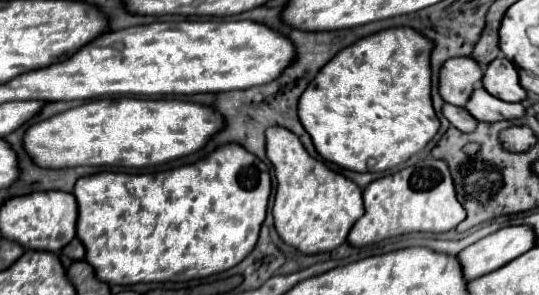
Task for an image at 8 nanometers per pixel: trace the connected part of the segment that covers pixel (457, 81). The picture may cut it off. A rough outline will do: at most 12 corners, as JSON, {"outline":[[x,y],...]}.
{"outline":[[471,57],[439,71],[445,103],[465,107],[483,69]]}

